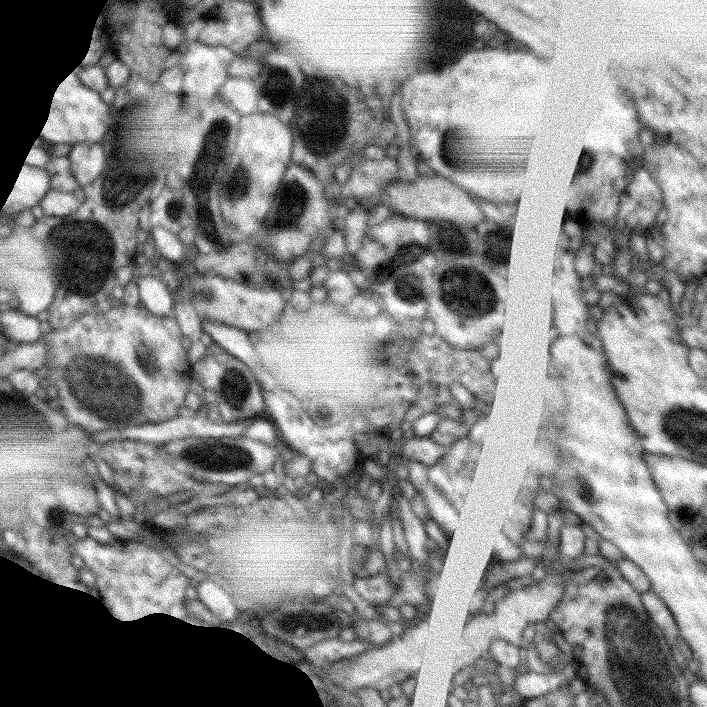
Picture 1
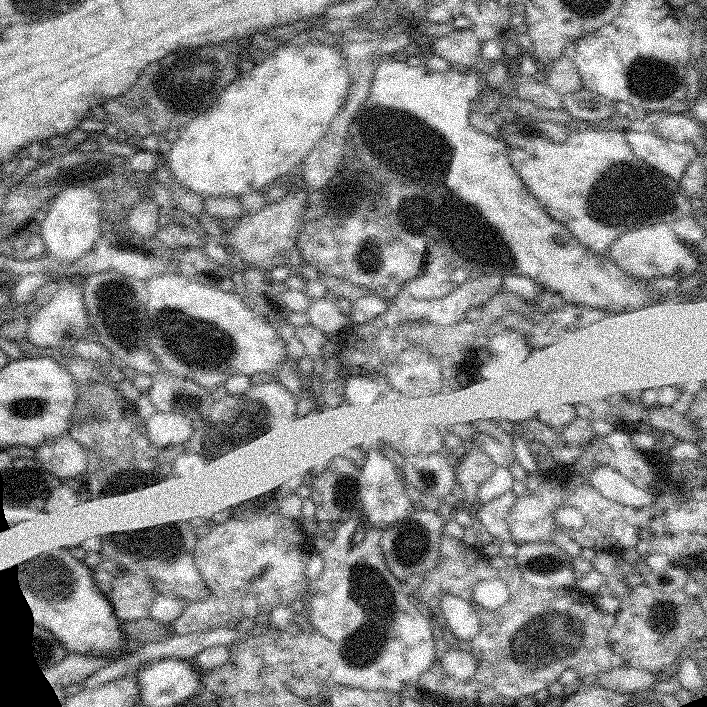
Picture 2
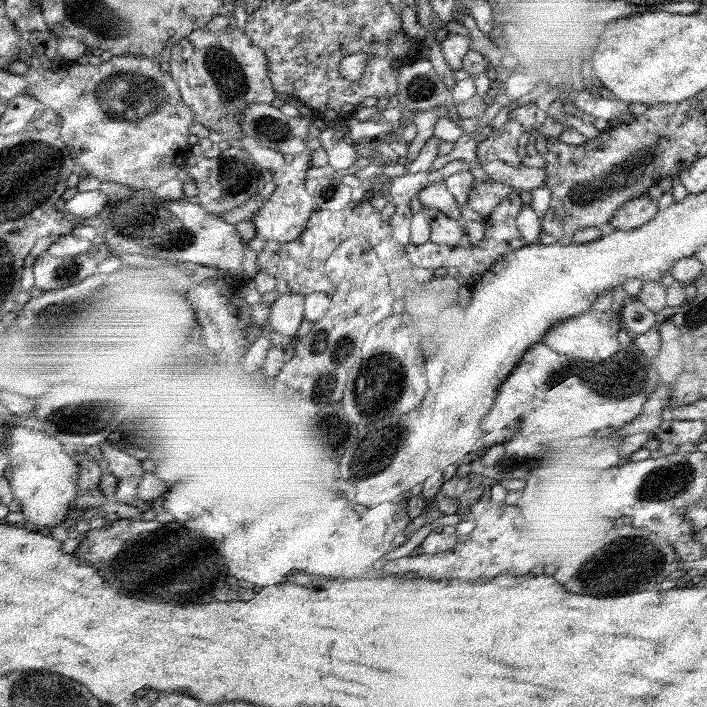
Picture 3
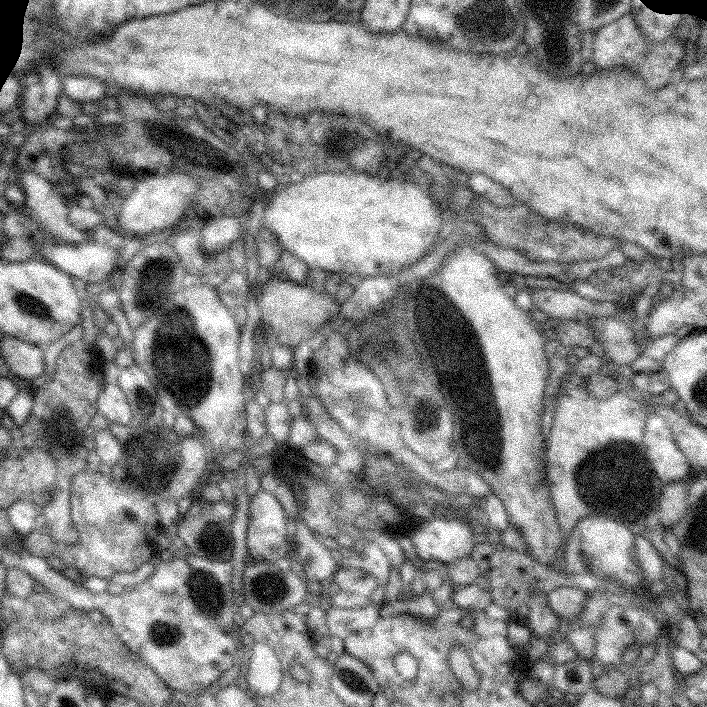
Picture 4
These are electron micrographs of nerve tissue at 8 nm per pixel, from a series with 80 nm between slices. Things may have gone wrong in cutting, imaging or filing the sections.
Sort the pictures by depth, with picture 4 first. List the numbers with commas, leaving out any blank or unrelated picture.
4, 2, 3, 1

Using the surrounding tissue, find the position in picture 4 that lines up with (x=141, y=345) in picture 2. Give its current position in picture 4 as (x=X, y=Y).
(x=145, y=326)

